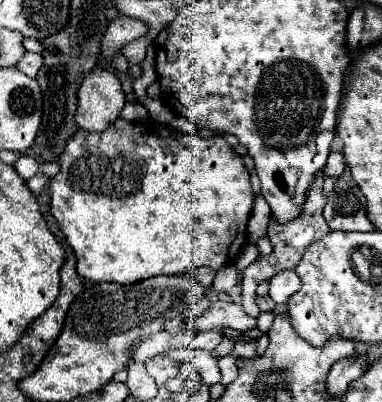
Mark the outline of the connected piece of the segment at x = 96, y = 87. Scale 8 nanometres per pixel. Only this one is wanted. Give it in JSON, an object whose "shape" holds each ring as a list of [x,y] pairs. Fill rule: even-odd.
{"shape":[[[95,67],[81,83],[79,109],[75,121],[85,131],[105,131],[121,113],[125,93],[119,77],[111,69]]]}

